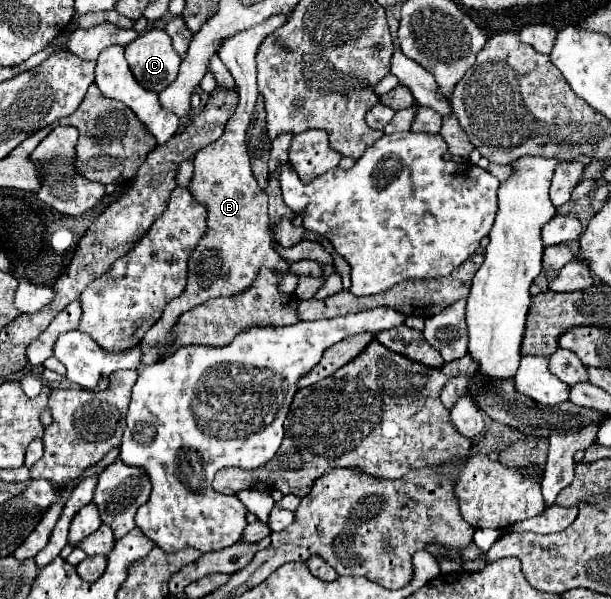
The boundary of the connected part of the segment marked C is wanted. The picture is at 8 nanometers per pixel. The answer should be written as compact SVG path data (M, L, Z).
M151 29L139 35L125 47L125 57L139 85L153 93L167 89L181 65L181 57L171 47L171 39L163 29Z

